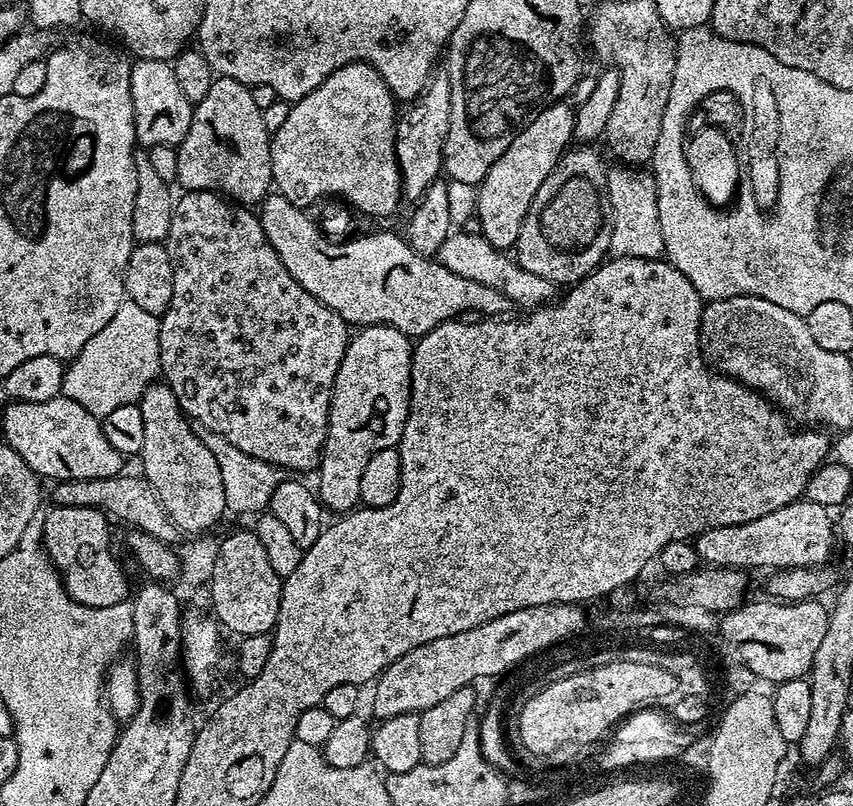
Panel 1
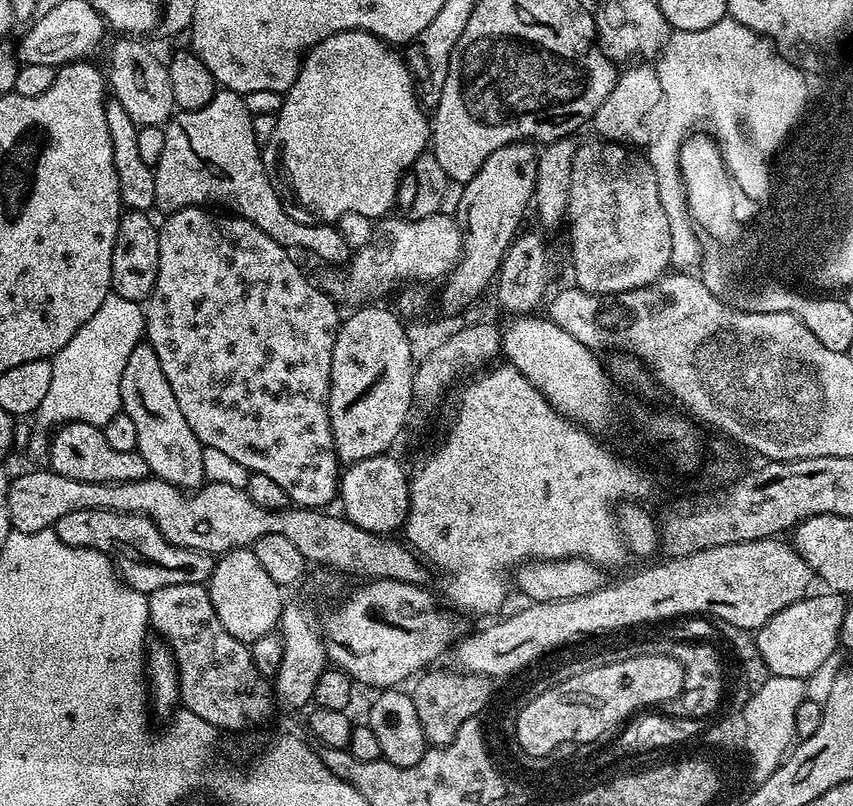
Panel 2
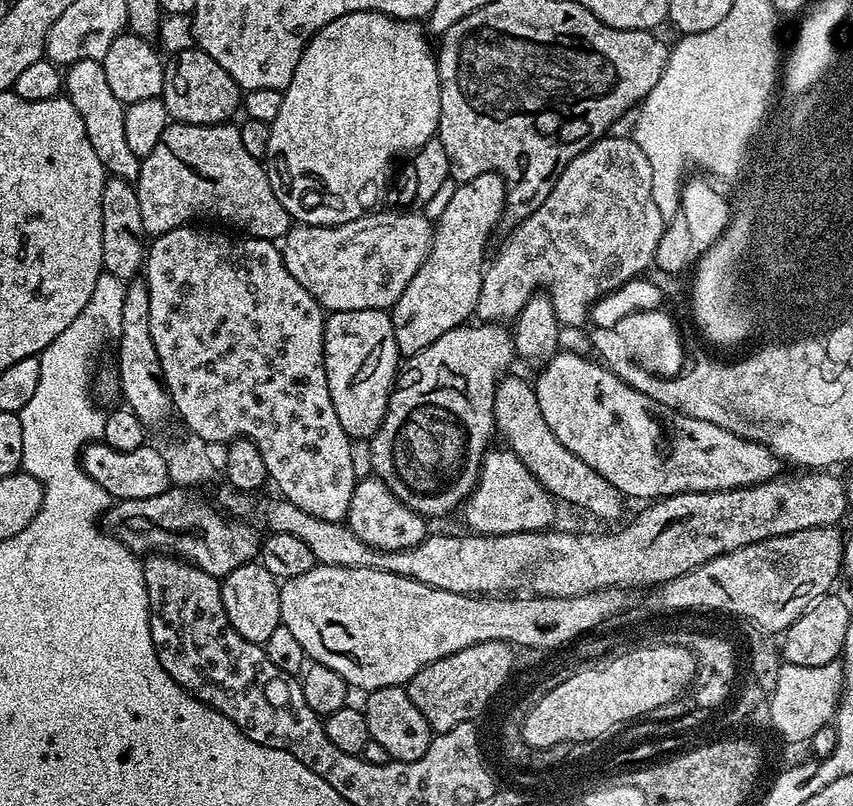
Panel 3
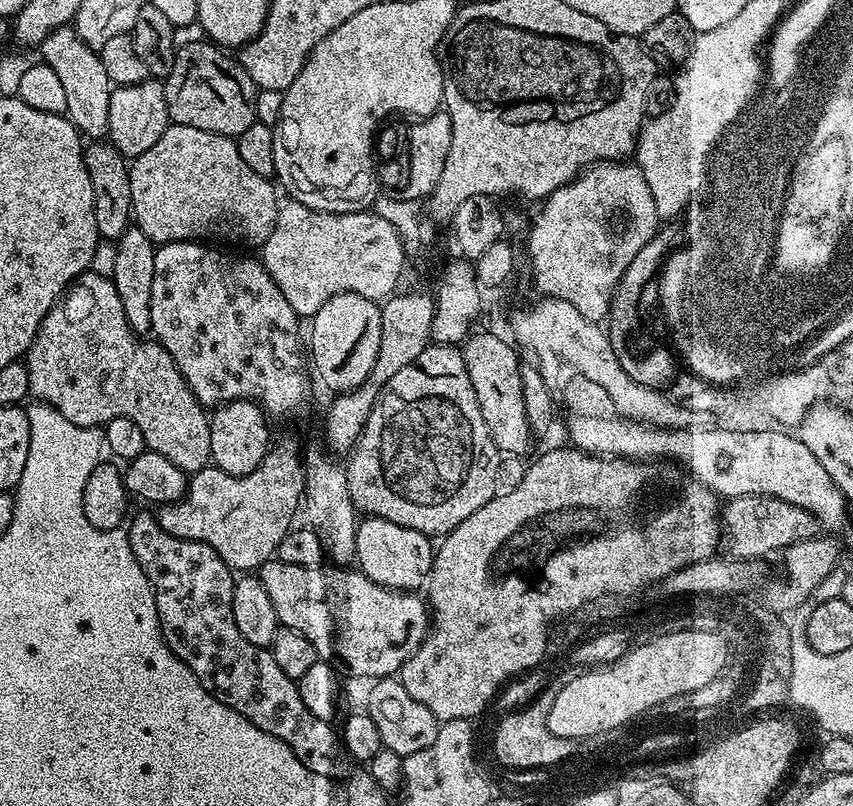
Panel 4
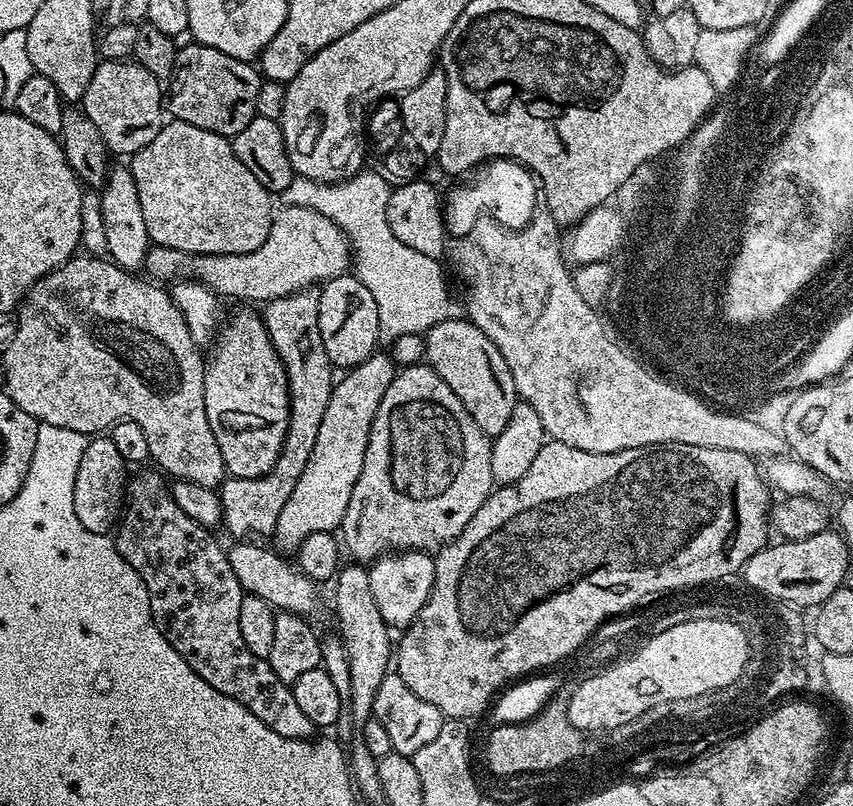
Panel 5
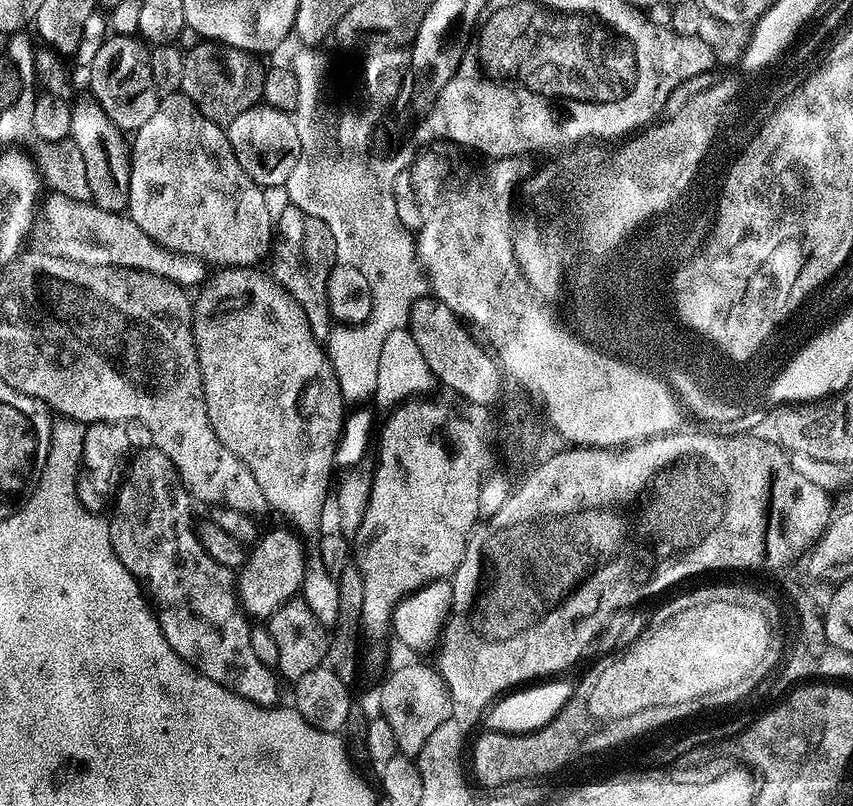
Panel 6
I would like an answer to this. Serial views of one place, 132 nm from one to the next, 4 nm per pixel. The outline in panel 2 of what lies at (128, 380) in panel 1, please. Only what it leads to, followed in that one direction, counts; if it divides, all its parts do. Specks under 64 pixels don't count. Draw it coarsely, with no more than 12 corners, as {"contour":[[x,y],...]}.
{"contour":[[109,294],[51,357],[34,420],[103,428],[144,308]]}

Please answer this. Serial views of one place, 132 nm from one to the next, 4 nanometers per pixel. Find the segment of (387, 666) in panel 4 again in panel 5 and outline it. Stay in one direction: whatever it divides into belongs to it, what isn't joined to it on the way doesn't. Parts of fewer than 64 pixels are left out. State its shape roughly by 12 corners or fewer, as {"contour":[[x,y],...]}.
{"contour":[[260,542],[227,549],[245,593],[308,618],[317,581]]}

